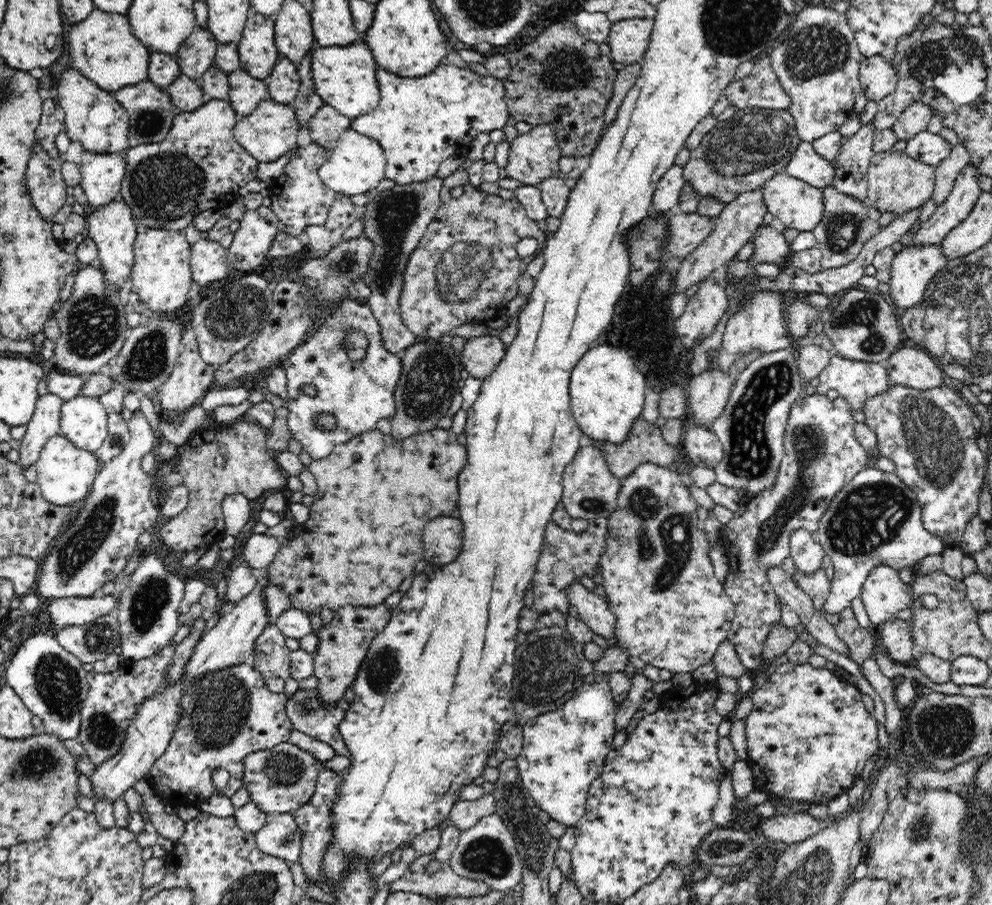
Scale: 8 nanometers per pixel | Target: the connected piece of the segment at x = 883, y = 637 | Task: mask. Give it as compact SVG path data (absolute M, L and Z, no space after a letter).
M894 618L882 623L882 628L880 628L879 640L882 641L884 654L898 663L907 665L913 662L914 639L912 637L910 621Z

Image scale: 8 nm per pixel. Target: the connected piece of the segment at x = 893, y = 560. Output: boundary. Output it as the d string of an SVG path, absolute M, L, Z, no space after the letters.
M877 467L865 468L856 476L830 502L820 522L818 530L813 533L816 543L820 543L827 556L832 559L835 574L831 583L829 598L824 604L825 612L842 614L846 606L850 606L854 598L861 596L865 581L879 565L886 565L899 571L908 567L916 569L918 564L930 554L942 554L946 545L936 535L926 531L922 523L922 511L916 493L900 480L893 472L884 472Z

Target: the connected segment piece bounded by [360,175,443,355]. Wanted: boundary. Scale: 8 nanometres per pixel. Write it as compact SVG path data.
M434 175L422 182L411 182L410 184L396 184L392 189L383 192L371 193L370 203L366 205L364 212L365 229L362 235L374 243L374 252L368 264L368 272L362 276L361 281L371 290L371 295L364 301L377 318L381 326L381 337L386 351L396 355L406 351L410 346L420 340L405 324L401 317L399 298L403 287L404 271L412 251L419 245L420 239L424 236L427 226L432 223L436 212L440 209L440 190L443 180Z

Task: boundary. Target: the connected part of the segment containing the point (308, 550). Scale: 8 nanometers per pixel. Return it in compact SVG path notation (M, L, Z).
M436 428L432 431L409 436L404 440L396 440L390 434L374 429L363 432L348 442L336 445L333 448L332 454L329 454L322 460L312 461L308 467L318 485L317 491L309 497L311 501L309 506L310 519L302 525L296 524L294 526L290 538L284 540L280 545L279 552L276 553L274 561L266 566L270 583L282 587L288 593L290 601L292 601L291 606L308 616L319 613L321 606L327 606L334 614L342 606L372 607L384 603L388 599L388 596L399 590L399 586L404 582L406 577L412 574L413 571L417 571L424 564L424 543L422 538L424 527L436 517L450 516L454 512L454 508L457 507L459 499L458 474L466 466L466 460L468 460L466 447L458 442L456 435L449 432L449 429Z

